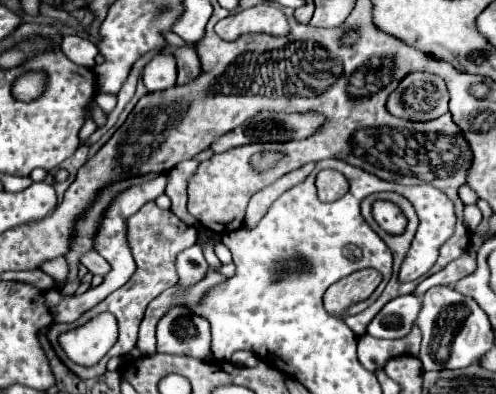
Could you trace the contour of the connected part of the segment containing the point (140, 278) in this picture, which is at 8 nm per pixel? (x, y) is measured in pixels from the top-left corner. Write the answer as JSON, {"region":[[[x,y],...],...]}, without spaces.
{"region":[[[145,203],[141,207],[139,213],[135,213],[129,219],[129,241],[133,247],[133,257],[137,263],[137,271],[133,273],[133,277],[119,287],[115,293],[111,293],[103,303],[99,303],[97,307],[93,307],[91,311],[87,311],[85,315],[81,315],[79,321],[89,321],[93,319],[97,313],[113,313],[117,323],[119,323],[119,341],[113,345],[113,349],[93,367],[81,367],[69,359],[63,359],[63,363],[73,369],[79,377],[93,377],[93,375],[103,375],[107,371],[107,363],[111,357],[115,355],[125,355],[127,351],[133,349],[135,339],[137,339],[137,329],[139,323],[143,319],[145,307],[149,305],[149,301],[153,301],[159,293],[163,293],[165,289],[177,285],[177,271],[175,271],[175,257],[177,253],[181,253],[183,249],[195,245],[195,227],[189,227],[185,223],[181,223],[171,211],[161,211],[155,203]]]}

